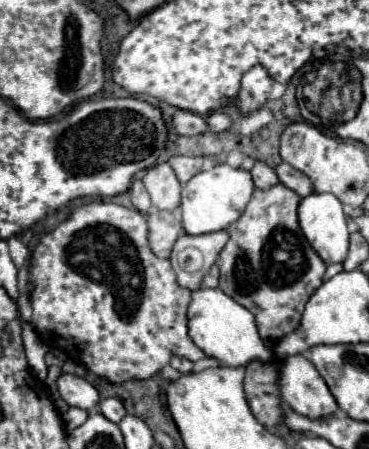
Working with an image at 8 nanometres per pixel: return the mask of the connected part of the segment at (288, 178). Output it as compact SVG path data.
M278 164L276 168L274 168L274 172L276 172L276 176L278 176L278 180L284 184L284 186L288 186L290 190L294 190L296 194L300 194L300 196L308 196L310 194L310 188L312 188L312 184L310 184L310 180L302 174L302 172L298 172L296 168L292 168L290 164Z

